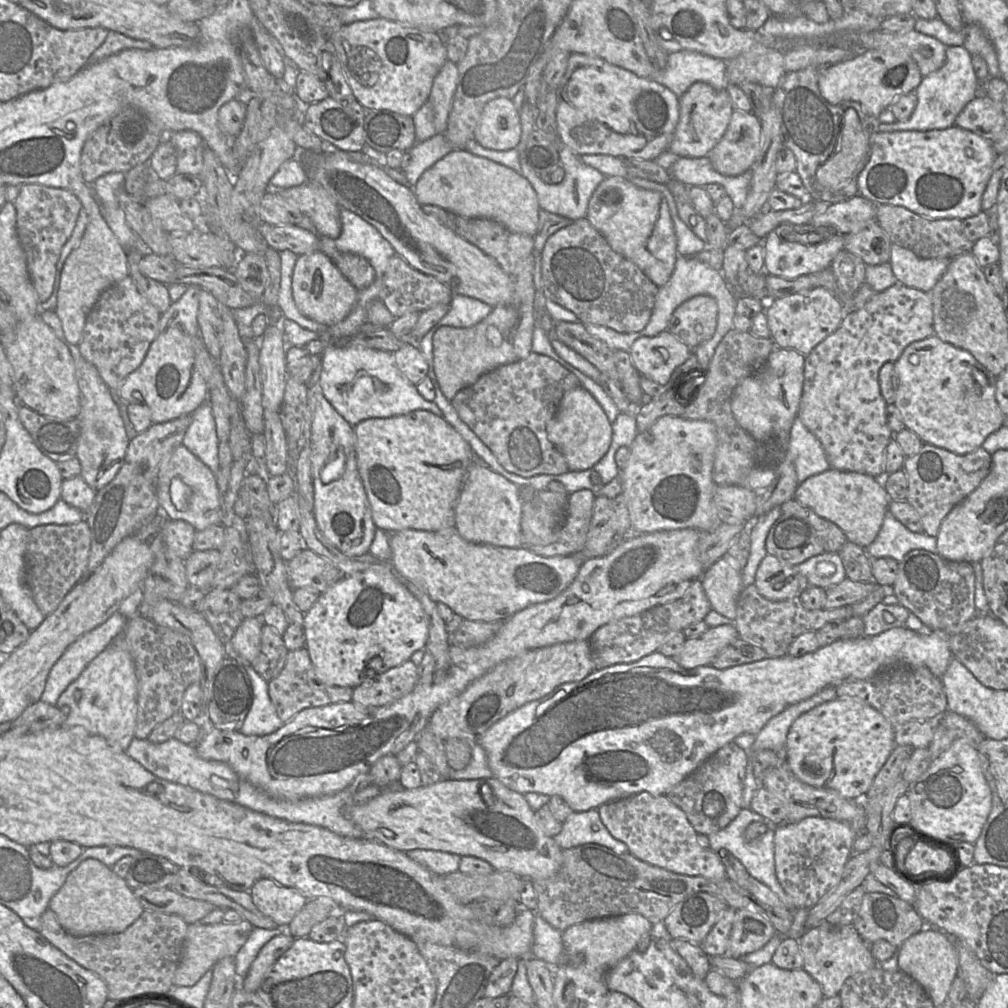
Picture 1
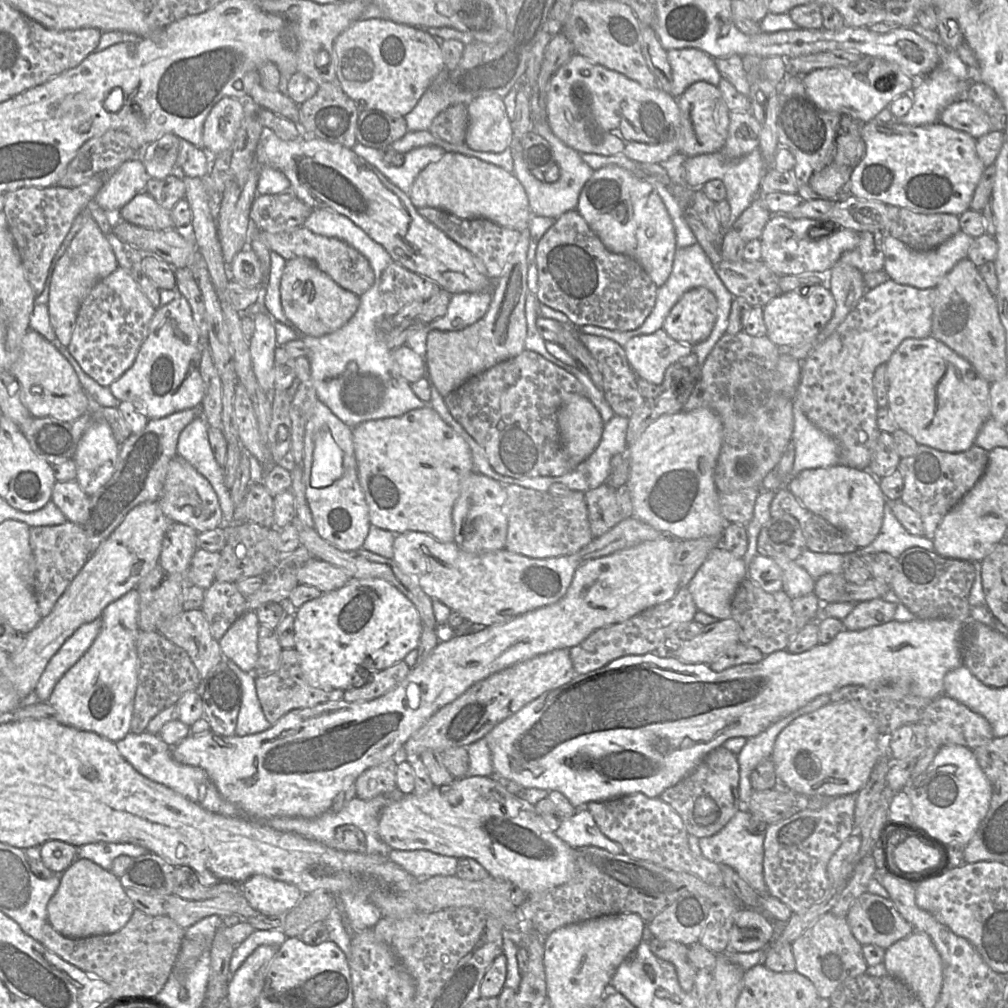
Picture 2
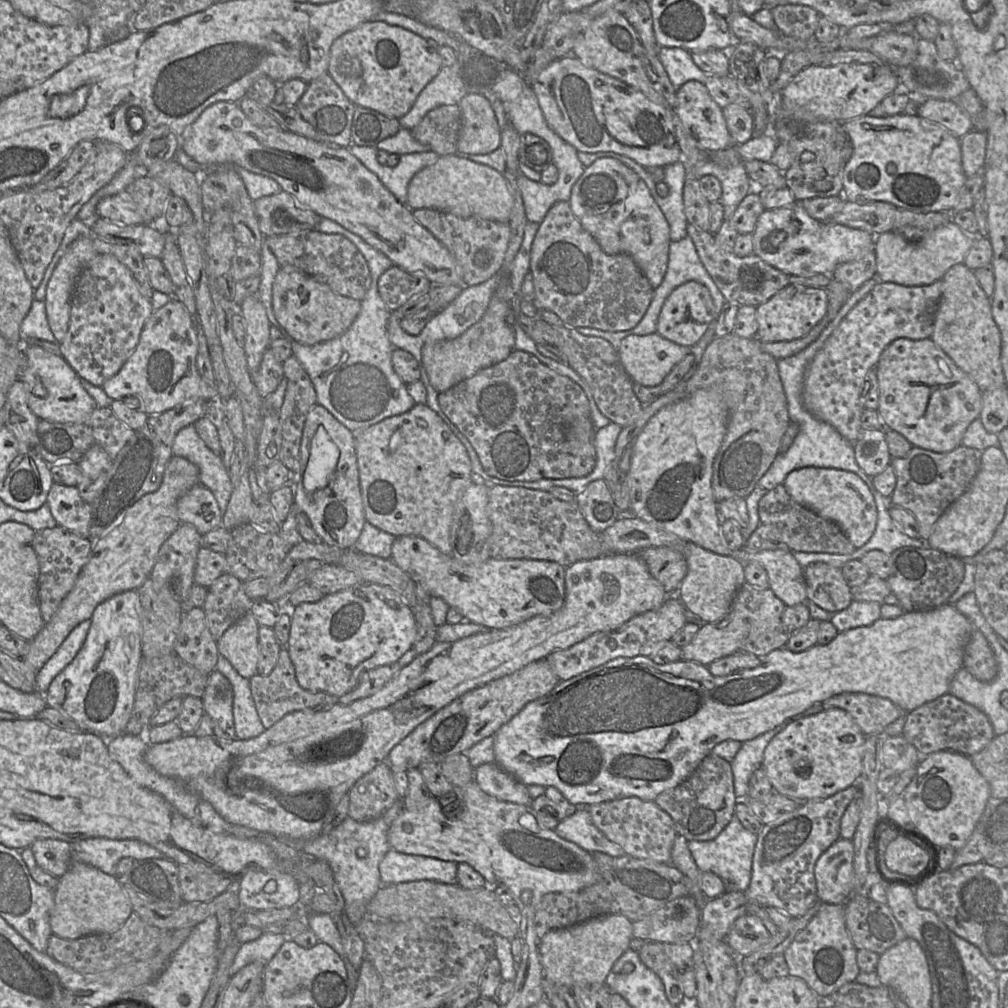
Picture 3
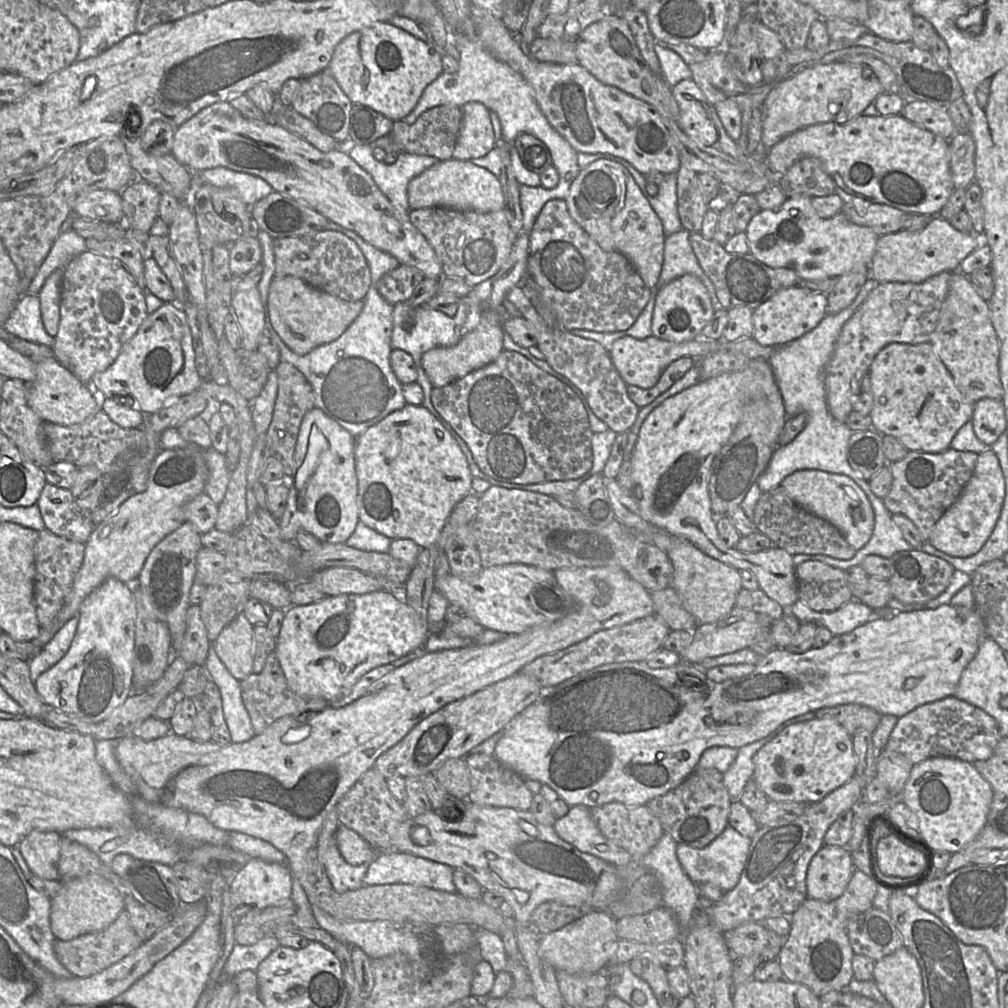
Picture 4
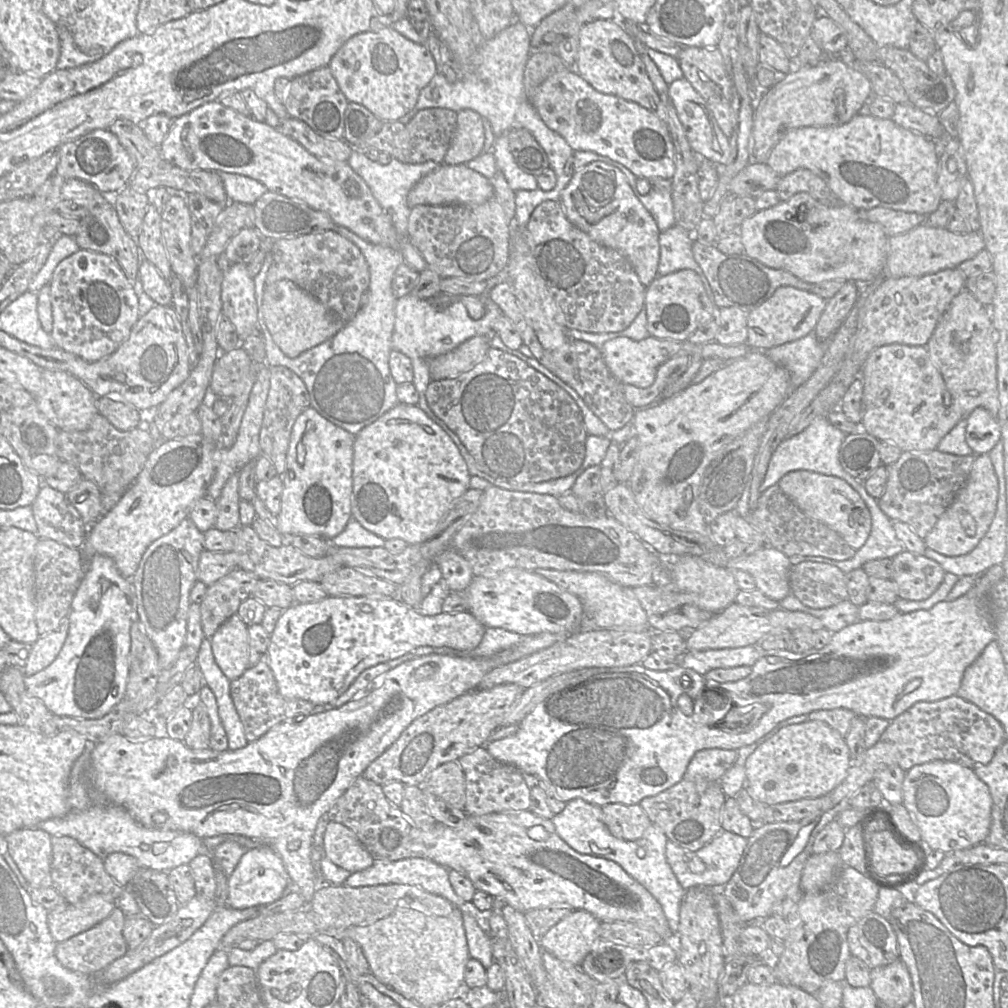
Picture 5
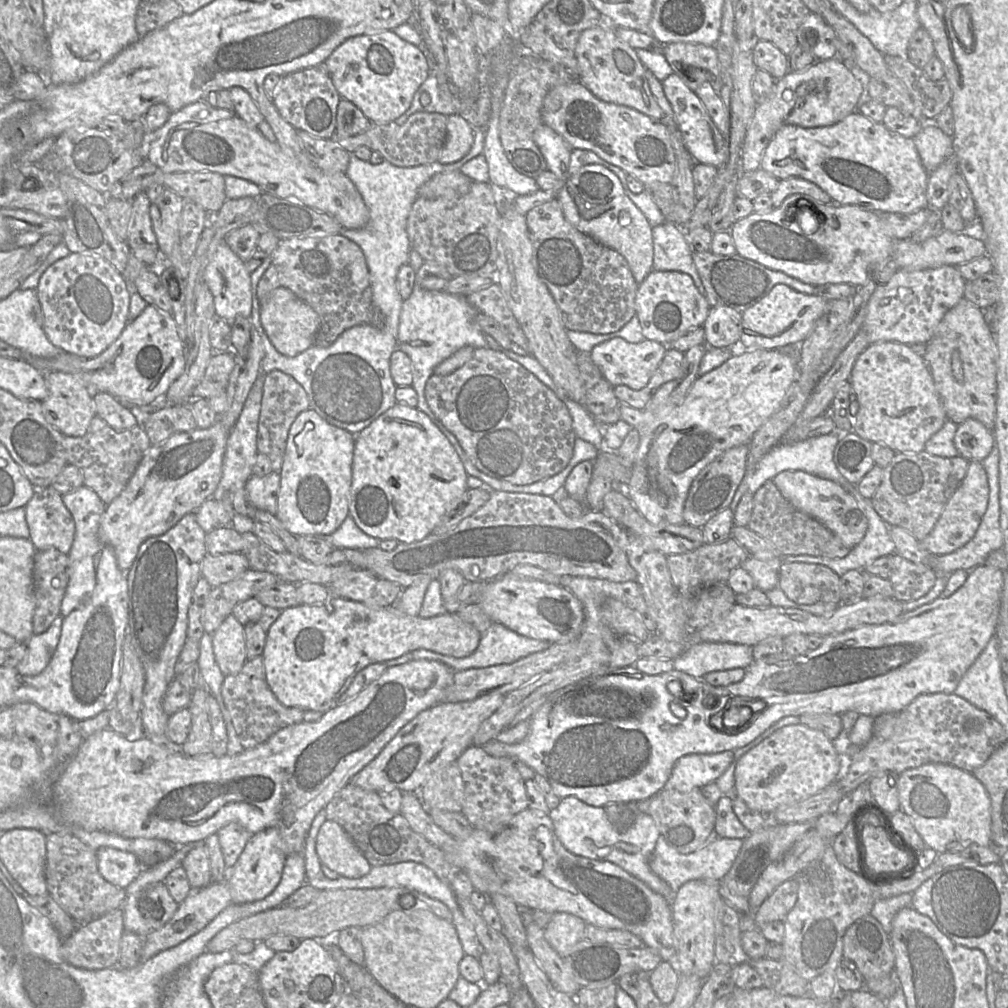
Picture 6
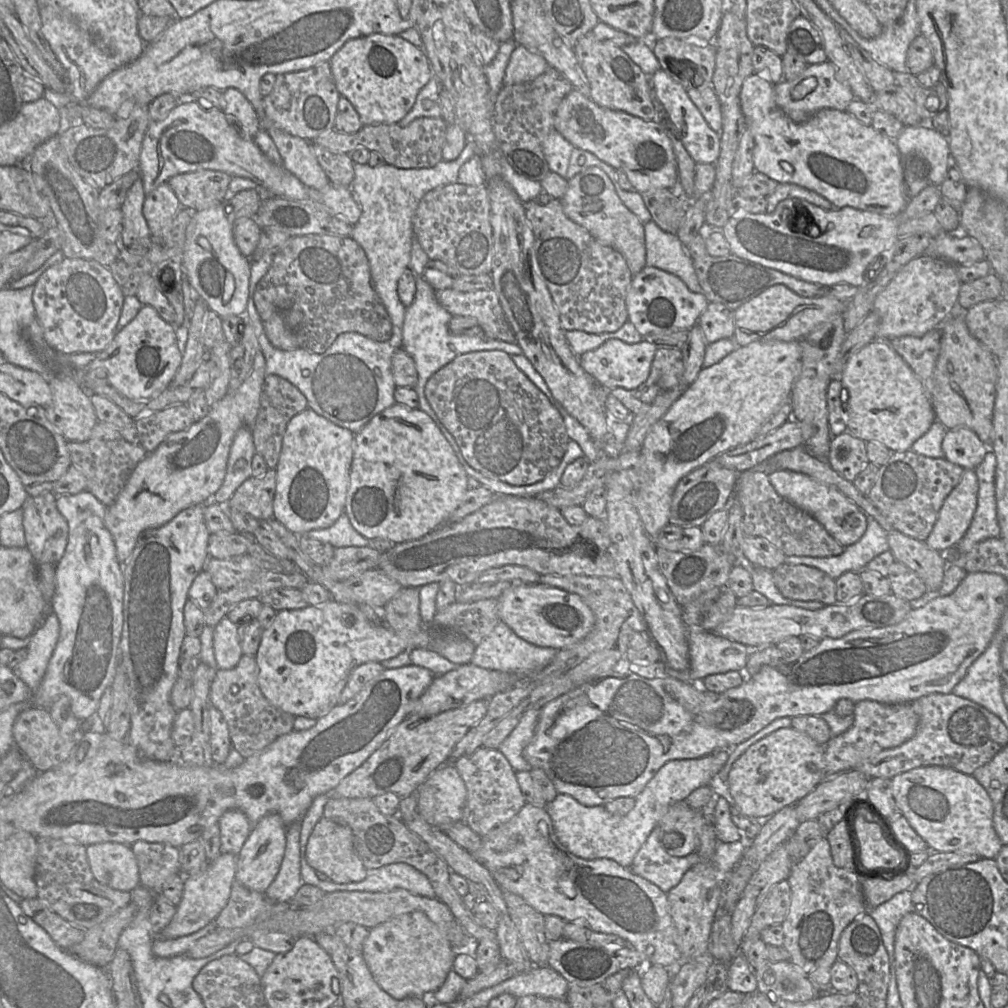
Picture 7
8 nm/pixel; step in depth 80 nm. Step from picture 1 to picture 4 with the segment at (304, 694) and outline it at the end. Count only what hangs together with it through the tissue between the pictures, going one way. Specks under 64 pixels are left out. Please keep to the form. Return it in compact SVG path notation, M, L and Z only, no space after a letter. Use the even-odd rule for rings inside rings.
M271 653L260 673L251 673L240 681L241 696L247 709L255 735L263 733L271 724L285 716L300 716L305 712L319 712L330 706L323 698L302 696L294 693L288 686L285 674L275 655Z

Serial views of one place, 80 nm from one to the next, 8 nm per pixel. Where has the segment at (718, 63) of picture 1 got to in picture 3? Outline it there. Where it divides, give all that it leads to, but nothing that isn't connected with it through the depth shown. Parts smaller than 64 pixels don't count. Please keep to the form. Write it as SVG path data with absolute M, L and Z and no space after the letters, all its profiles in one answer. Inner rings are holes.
M658 47L657 54L675 90L689 80L704 84L708 74L694 63L688 50L679 47Z

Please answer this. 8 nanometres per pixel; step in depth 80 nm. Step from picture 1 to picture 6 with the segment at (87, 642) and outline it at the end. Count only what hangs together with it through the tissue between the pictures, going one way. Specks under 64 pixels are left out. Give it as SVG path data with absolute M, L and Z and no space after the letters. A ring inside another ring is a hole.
M62 617L54 619L43 633L33 634L26 642L27 654L17 666L17 671L25 676L40 674L50 663L58 646L62 631Z

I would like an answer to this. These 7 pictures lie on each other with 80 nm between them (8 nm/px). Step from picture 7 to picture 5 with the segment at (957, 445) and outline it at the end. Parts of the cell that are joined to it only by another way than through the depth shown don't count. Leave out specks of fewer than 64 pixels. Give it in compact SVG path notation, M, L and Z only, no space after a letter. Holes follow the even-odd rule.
M975 408L967 417L965 439L973 454L989 454L1001 439L1001 427L997 417L983 408Z

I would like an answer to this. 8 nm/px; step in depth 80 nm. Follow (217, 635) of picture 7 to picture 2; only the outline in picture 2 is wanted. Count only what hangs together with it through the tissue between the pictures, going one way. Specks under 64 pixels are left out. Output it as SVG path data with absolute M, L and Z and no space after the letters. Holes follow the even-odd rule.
M247 611L219 641L223 660L230 660L242 671L253 673L259 657L260 622L255 611Z

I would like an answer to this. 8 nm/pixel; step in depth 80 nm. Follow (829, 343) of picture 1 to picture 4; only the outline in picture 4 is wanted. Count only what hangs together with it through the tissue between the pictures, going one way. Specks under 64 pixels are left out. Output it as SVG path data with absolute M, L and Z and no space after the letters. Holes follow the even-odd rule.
M942 272L921 283L884 282L878 283L868 294L853 315L845 322L835 342L832 356L826 367L825 389L827 406L837 421L845 423L853 411L852 396L858 394L859 384L867 375L878 352L890 343L920 344L930 341L930 336L939 320L940 311L949 290L951 272Z

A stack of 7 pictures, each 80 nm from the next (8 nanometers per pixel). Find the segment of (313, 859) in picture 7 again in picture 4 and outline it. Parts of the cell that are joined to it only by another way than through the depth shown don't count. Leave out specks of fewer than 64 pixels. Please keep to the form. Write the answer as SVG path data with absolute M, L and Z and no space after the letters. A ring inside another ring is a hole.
M341 824L335 833L335 842L344 860L352 866L372 862L378 854L354 830Z

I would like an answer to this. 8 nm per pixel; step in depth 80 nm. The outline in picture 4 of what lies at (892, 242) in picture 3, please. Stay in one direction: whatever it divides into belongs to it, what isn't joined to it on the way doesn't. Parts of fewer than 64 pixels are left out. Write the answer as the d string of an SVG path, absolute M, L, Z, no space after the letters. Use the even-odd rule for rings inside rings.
M934 216L920 231L900 230L879 236L870 264L870 278L878 283L921 283L942 272L954 272L961 262L984 240L984 235L963 233L953 228L948 220Z

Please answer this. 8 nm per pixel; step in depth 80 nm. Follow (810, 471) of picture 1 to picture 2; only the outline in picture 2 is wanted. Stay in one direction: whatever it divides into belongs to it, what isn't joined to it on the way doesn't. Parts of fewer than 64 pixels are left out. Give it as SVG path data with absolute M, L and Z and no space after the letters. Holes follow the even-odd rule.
M792 398L793 412L793 433L792 443L794 446L794 463L791 472L788 475L788 482L806 469L828 468L840 463L837 442L813 425L806 417L800 407L798 399Z

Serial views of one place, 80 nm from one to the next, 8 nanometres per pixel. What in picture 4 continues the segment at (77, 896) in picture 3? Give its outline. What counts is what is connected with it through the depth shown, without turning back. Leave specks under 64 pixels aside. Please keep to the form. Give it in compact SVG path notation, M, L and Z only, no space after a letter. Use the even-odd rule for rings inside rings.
M98 875L62 882L58 895L51 900L50 929L56 940L70 941L81 935L106 929L124 910L124 890L116 888Z

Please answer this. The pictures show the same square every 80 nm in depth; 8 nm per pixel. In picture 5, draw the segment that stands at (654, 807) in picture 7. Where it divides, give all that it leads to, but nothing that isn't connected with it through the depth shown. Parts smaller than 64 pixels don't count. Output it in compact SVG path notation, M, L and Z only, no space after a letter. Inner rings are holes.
M703 749L694 754L684 774L685 780L719 781L737 759L737 750ZM580 798L567 802L565 808L560 813L555 814L551 821L557 835L575 851L614 861L650 892L661 905L669 927L676 935L680 904L686 890L679 884L667 862L665 849L668 838L658 825L652 823L638 840L619 839L613 836L604 824L601 807Z

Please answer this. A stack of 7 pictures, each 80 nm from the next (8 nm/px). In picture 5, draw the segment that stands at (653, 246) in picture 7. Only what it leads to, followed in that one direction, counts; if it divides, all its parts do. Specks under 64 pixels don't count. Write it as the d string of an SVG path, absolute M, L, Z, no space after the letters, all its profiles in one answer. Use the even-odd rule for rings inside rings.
M677 224L660 232L660 258L657 276L665 276L679 270L690 269L700 277L707 296L713 302L713 293L710 284L694 260L692 243L693 235Z

